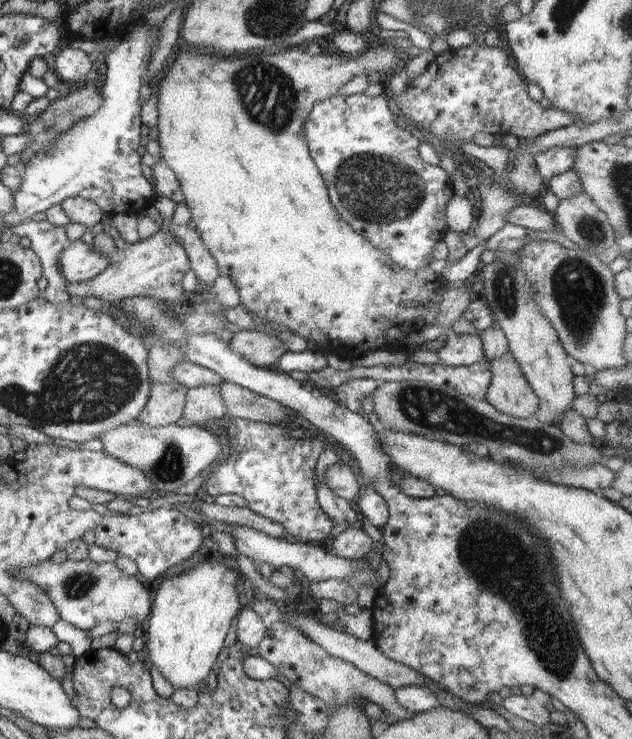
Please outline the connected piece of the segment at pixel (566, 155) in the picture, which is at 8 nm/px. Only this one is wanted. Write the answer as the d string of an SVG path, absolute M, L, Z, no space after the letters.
M559 146L539 152L534 157L538 173L550 180L558 174L572 170L577 148L578 146Z

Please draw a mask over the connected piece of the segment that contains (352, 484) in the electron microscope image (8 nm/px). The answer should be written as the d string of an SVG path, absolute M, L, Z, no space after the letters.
M342 461L327 466L324 475L325 482L332 493L350 504L356 496L360 496L364 491L356 474Z

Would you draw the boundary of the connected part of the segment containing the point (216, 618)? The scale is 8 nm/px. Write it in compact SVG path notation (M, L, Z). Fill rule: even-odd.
M208 555L204 563L200 563L185 573L180 573L176 577L170 577L158 586L156 595L151 601L151 613L148 616L148 644L146 646L151 664L158 668L159 673L175 689L201 689L206 676L212 672L212 668L216 668L218 655L224 649L228 629L232 626L236 612L242 607L236 589L237 582L242 576L238 570L224 567L218 563L216 555L213 563L210 563Z

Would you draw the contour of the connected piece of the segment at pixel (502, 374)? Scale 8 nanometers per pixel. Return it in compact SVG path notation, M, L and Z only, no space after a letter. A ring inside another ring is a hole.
M510 352L500 359L489 362L491 384L486 401L498 412L514 418L530 418L536 415L540 400L528 385L520 365L514 361Z

